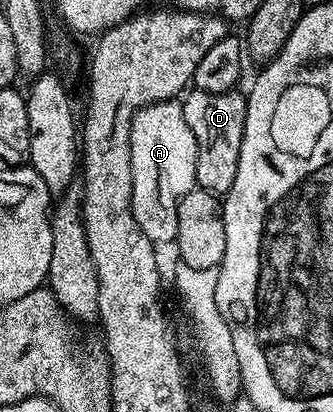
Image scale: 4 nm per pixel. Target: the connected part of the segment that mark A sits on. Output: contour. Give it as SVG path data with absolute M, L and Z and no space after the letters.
M179 101L151 102L137 112L130 128L132 211L138 228L153 244L175 243L178 204L196 185L196 141Z

